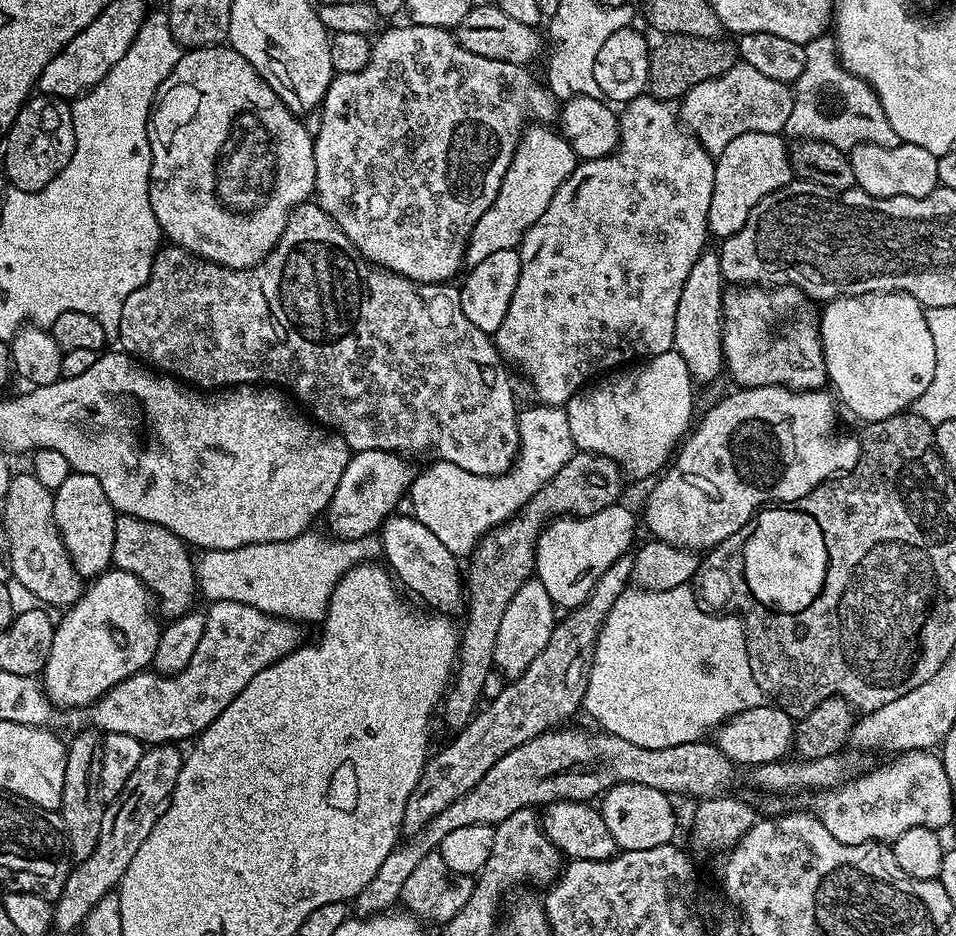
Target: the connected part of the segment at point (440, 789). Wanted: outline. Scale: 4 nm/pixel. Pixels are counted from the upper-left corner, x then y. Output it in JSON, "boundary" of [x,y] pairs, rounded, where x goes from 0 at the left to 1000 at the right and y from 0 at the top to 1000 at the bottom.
{"boundary":[[[655,593],[646,596],[634,613],[622,616],[613,643],[597,651],[591,657],[594,659],[583,666],[575,677],[575,686],[571,686],[571,694],[567,694],[567,699],[550,712],[545,722],[528,730],[524,741],[509,749],[492,772],[472,787],[473,795],[467,796],[461,803],[453,802],[449,807],[444,815],[441,831],[437,831],[437,840],[433,840],[429,857],[425,857],[424,890],[441,888],[454,870],[462,870],[462,865],[483,853],[487,844],[496,844],[521,810],[533,806],[533,801],[546,797],[546,793],[554,793],[554,788],[597,770],[594,768],[603,760],[608,760],[626,677],[642,643],[646,643],[646,639],[657,631],[660,615],[661,594]]]}

